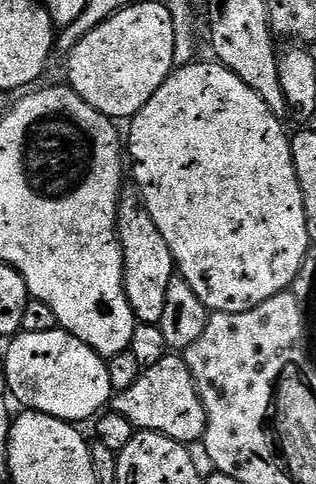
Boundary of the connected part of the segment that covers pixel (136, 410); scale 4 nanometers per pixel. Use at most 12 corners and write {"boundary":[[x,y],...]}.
{"boundary":[[168,353],[113,396],[138,431],[206,437],[185,358]]}

